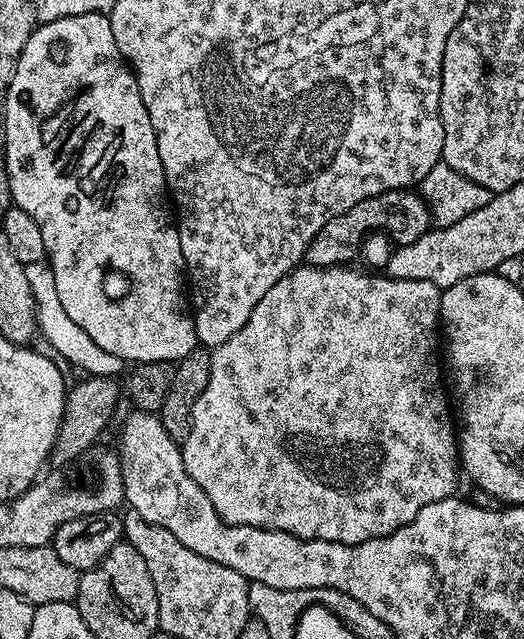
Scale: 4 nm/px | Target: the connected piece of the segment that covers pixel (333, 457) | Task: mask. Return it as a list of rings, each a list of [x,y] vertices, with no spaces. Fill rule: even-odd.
[[[297,266],[293,268],[278,282],[274,282],[274,286],[270,286],[270,290],[266,290],[266,294],[262,294],[262,302],[258,302],[258,306],[254,306],[246,326],[242,326],[242,330],[238,330],[238,334],[234,334],[234,338],[222,342],[222,346],[211,349],[210,382],[206,386],[206,390],[202,390],[202,398],[198,398],[198,402],[194,402],[190,434],[182,441],[182,451],[184,465],[190,474],[190,478],[194,478],[194,482],[202,488],[206,498],[210,498],[214,510],[218,510],[218,514],[227,524],[265,528],[270,532],[288,532],[291,536],[297,536],[303,540],[325,540],[335,544],[361,544],[367,540],[382,538],[392,532],[397,532],[399,528],[406,527],[410,522],[414,522],[414,518],[418,518],[418,510],[422,510],[422,506],[426,506],[430,502],[444,500],[457,491],[455,488],[456,468],[458,472],[458,432],[454,427],[454,416],[450,411],[450,400],[446,395],[445,385],[444,388],[440,385],[440,376],[436,373],[436,336],[438,340],[441,289],[435,288],[430,282],[394,280],[387,274],[367,276],[364,272],[351,272],[352,270],[348,266],[337,266],[335,268]]]

